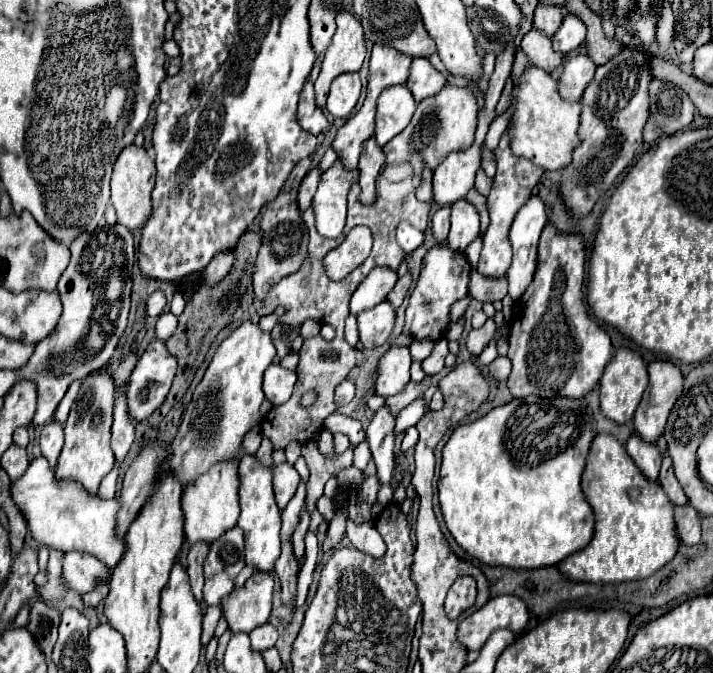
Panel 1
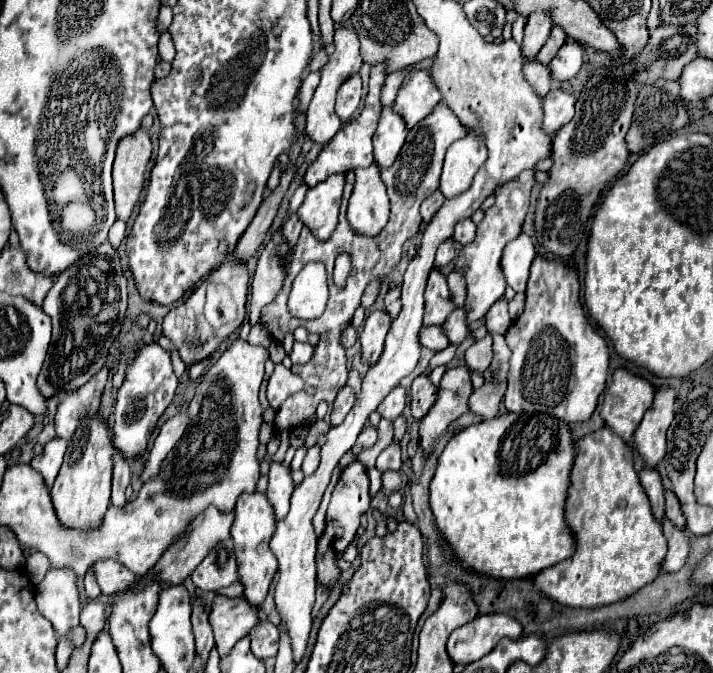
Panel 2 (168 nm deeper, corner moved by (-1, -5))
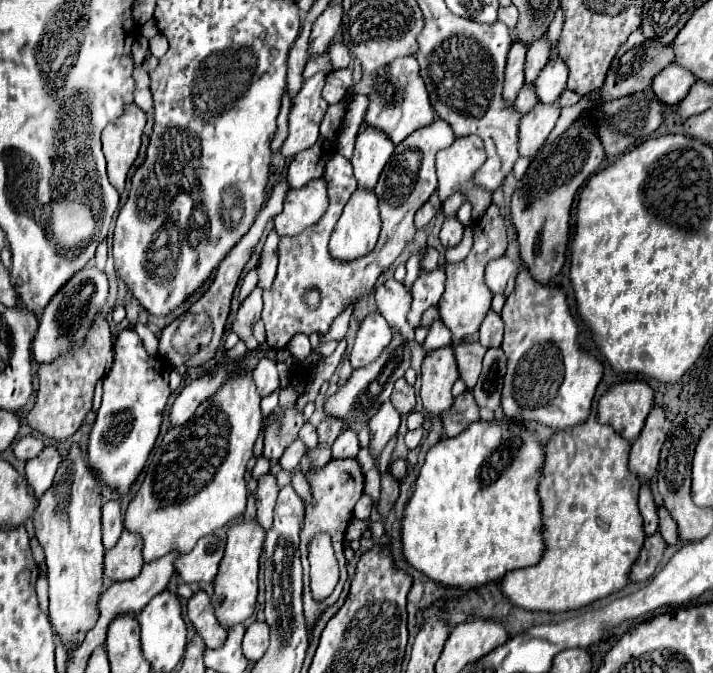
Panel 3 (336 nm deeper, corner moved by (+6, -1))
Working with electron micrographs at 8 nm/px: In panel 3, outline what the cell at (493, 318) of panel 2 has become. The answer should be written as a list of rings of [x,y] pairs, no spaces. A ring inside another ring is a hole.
[[[490,310],[486,314],[486,318],[482,320],[482,326],[478,330],[480,334],[480,344],[490,348],[490,346],[500,346],[502,344],[502,318],[500,314],[496,314],[494,310]]]

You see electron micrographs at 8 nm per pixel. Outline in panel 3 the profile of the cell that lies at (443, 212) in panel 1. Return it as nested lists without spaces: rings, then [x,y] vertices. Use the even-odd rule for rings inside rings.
[[[428,248],[426,256],[422,260],[422,268],[424,270],[434,270],[434,268],[438,268],[438,262],[440,262],[440,252],[436,248]]]

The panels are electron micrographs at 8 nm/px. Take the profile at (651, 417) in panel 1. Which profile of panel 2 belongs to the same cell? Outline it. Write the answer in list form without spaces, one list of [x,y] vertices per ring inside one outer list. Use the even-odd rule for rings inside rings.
[[[661,388],[655,392],[653,406],[645,412],[637,432],[635,448],[645,460],[647,468],[655,468],[665,456],[665,432],[675,418],[675,392],[671,388]]]

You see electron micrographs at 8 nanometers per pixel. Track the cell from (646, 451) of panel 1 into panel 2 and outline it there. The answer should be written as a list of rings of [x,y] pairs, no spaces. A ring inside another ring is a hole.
[[[643,468],[641,476],[641,486],[645,488],[649,500],[651,500],[651,508],[653,508],[653,516],[663,522],[665,520],[665,512],[663,512],[663,500],[665,500],[665,488],[661,484],[661,476],[657,470],[651,468]]]

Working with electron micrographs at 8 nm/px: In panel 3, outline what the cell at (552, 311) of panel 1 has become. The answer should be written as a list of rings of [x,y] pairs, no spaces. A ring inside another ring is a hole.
[[[522,268],[516,288],[504,310],[502,350],[508,358],[508,372],[502,390],[502,410],[512,420],[536,420],[556,430],[582,424],[592,406],[604,366],[580,344],[580,328],[570,314],[566,292],[556,284],[538,284]]]

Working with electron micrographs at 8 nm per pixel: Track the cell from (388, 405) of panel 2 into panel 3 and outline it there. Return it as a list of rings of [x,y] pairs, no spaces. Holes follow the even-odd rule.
[[[390,402],[382,404],[382,408],[374,414],[374,418],[370,418],[368,422],[370,426],[370,448],[374,458],[382,452],[382,448],[388,444],[388,440],[398,432],[400,426],[400,414],[394,410],[394,406]]]

